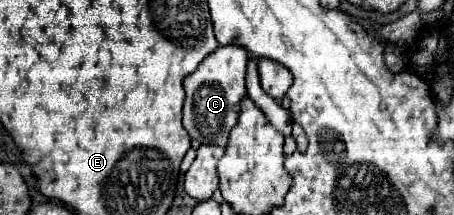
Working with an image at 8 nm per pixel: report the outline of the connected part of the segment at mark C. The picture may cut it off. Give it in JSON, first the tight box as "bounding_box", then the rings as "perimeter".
{"bounding_box":[184,46,248,148],"perimeter":[[[220,46],[184,80],[186,100],[184,100],[184,128],[200,144],[214,144],[226,148],[230,130],[236,126],[240,114],[240,102],[246,98],[246,62],[248,52],[242,46]]]}

